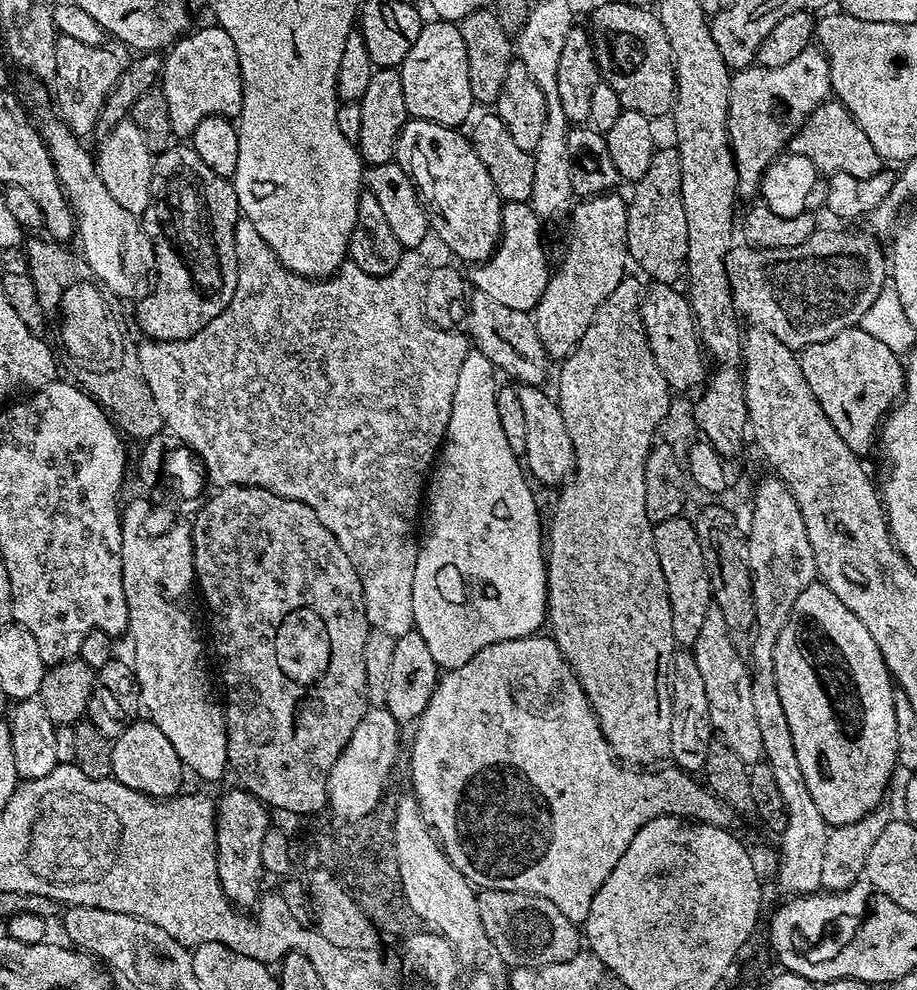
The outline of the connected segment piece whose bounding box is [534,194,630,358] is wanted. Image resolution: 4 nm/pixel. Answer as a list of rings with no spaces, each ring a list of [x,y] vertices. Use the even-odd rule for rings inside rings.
[[[592,194],[581,202],[573,203],[570,209],[570,221],[572,220],[572,233],[568,236],[568,245],[564,248],[564,261],[555,265],[554,271],[549,275],[546,294],[538,302],[534,310],[534,319],[538,338],[542,338],[542,346],[548,352],[549,357],[566,358],[578,346],[582,334],[590,326],[594,314],[610,298],[614,286],[626,279],[624,267],[629,267],[628,255],[628,206],[625,197],[612,196],[613,194]]]

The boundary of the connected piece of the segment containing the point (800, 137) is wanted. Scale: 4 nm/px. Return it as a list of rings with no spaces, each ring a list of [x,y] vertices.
[[[835,98],[817,106],[812,117],[792,137],[790,148],[797,156],[808,156],[820,174],[841,172],[854,174],[854,178],[870,178],[882,170],[882,158],[870,138],[866,138],[866,130],[858,126],[851,110]]]

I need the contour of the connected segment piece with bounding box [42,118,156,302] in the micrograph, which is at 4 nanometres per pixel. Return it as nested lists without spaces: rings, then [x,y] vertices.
[[[53,118],[48,125],[43,125],[42,135],[52,155],[60,185],[64,187],[64,193],[72,203],[72,211],[76,213],[76,231],[83,260],[115,296],[129,296],[132,302],[147,296],[154,276],[156,255],[150,238],[144,232],[143,223],[134,213],[122,210],[122,206],[110,198],[110,190],[102,186],[93,153],[80,145],[83,144],[81,137],[73,134],[63,120]]]

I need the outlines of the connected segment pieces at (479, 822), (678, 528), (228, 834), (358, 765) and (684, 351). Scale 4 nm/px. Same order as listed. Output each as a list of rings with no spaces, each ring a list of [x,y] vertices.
[[[533,634],[519,636],[513,640],[503,640],[497,644],[486,646],[478,650],[478,654],[467,657],[462,666],[447,669],[437,679],[429,704],[418,720],[415,721],[416,737],[412,740],[412,784],[414,794],[420,801],[420,809],[424,812],[432,830],[436,833],[443,850],[454,862],[456,868],[468,874],[477,872],[482,879],[488,880],[489,885],[502,888],[513,888],[519,892],[536,892],[544,896],[566,918],[570,918],[576,925],[583,925],[590,914],[590,902],[594,902],[594,894],[610,878],[610,870],[618,866],[618,858],[626,854],[626,846],[634,842],[634,834],[659,816],[674,816],[691,818],[696,822],[714,824],[719,828],[728,828],[734,819],[732,807],[721,796],[716,795],[707,783],[695,780],[691,771],[684,771],[677,766],[644,766],[637,770],[632,766],[625,766],[617,761],[612,748],[600,729],[594,710],[573,674],[566,658],[558,650],[556,641],[548,634]]]
[[[683,515],[664,520],[653,527],[654,546],[658,550],[658,562],[662,566],[662,574],[666,578],[670,610],[672,611],[672,639],[680,646],[691,646],[702,631],[702,622],[706,614],[714,606],[710,565],[704,548],[700,544],[700,535],[696,533],[696,525],[691,519],[684,520]]]
[[[243,787],[232,788],[218,800],[216,813],[216,866],[221,888],[236,906],[255,905],[262,895],[260,879],[266,876],[262,866],[262,834],[270,826],[270,809],[264,801]]]
[[[371,705],[328,775],[329,807],[342,820],[369,817],[377,806],[400,750],[400,723],[385,705]]]
[[[659,282],[643,293],[640,301],[640,317],[644,333],[650,346],[650,354],[654,354],[654,362],[658,362],[658,370],[662,370],[662,378],[666,378],[669,389],[684,394],[695,384],[703,385],[705,349],[700,343],[700,334],[696,327],[696,316],[692,312],[692,304],[679,287]]]

